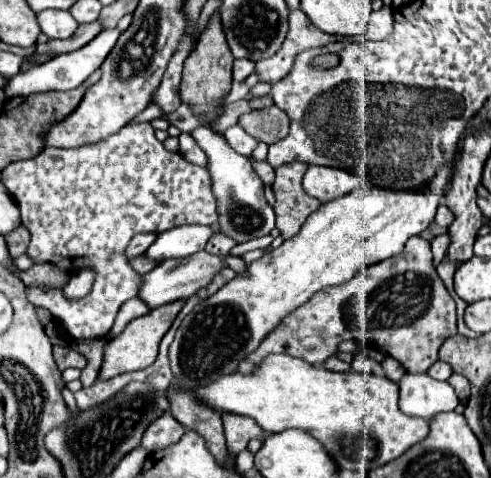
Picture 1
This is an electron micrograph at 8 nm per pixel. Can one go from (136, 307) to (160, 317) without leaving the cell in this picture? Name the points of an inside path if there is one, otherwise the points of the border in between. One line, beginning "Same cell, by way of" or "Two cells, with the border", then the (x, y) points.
Two cells, with the border (107, 340), (110, 340), (111, 338), (120, 335), (120, 333), (122, 333), (122, 331), (134, 319), (147, 315), (151, 310)

